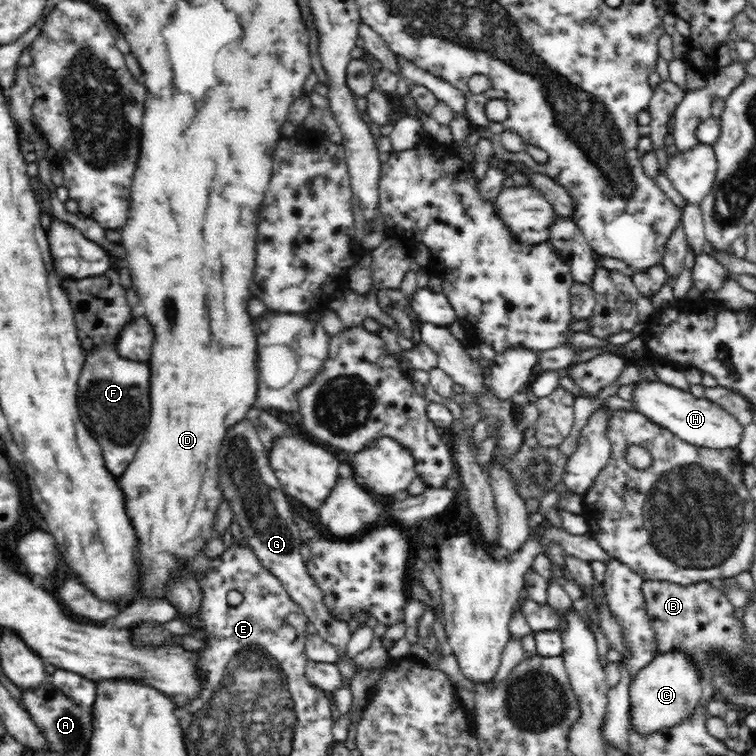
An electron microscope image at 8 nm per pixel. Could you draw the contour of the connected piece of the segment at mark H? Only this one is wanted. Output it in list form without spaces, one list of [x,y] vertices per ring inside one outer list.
[[[656,379],[635,383],[631,401],[635,410],[644,414],[650,421],[699,448],[736,449],[740,444],[743,434],[742,425],[728,414],[728,411],[720,408],[714,402],[710,402],[705,396],[698,398],[689,391]]]

